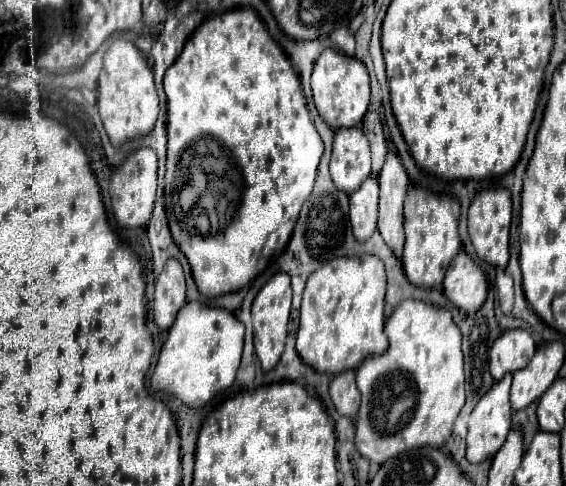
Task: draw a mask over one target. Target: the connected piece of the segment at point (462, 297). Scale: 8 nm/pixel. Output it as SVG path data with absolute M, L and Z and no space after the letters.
M459 252L449 264L443 280L445 296L461 310L475 312L487 298L487 280L483 270L473 262L467 252Z

